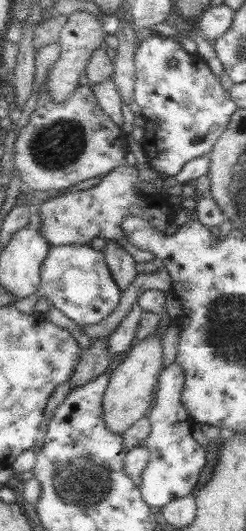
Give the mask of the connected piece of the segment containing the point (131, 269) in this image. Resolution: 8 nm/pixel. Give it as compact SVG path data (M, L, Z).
M107 241L103 249L104 261L119 285L119 289L125 290L129 283L137 277L137 261L117 241Z

